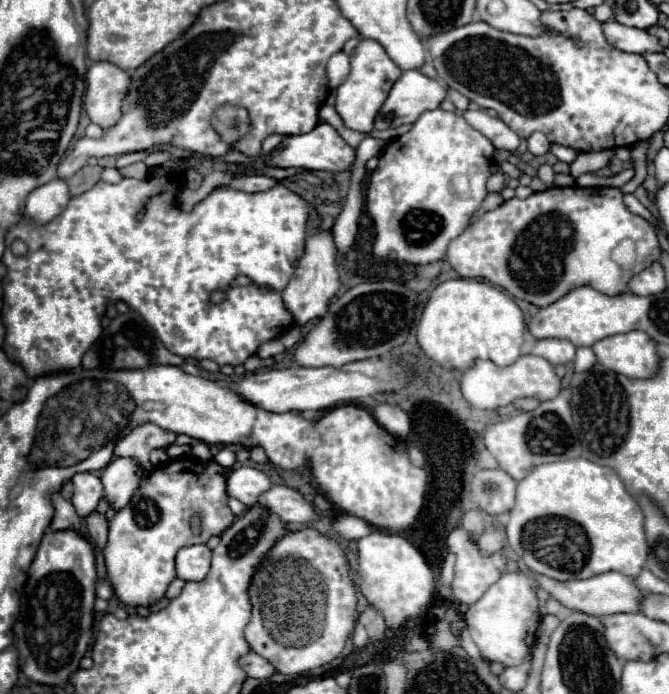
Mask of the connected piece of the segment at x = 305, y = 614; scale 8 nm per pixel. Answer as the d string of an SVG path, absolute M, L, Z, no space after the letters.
M311 527L295 531L275 543L275 547L259 565L249 587L249 595L253 603L253 619L245 629L245 639L257 655L265 657L279 673L285 675L299 675L303 671L331 663L341 655L355 627L357 589L349 575L347 555L337 539L325 537Z

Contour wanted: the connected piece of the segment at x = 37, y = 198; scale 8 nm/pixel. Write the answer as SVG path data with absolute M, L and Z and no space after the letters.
M53 179L27 195L25 215L37 223L49 223L55 219L69 203L69 187L65 179Z

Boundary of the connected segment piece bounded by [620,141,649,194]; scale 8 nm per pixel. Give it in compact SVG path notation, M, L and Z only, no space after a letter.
M639 141L635 145L631 145L631 161L635 165L635 176L620 190L624 194L633 193L647 177L647 149L649 143L647 141Z

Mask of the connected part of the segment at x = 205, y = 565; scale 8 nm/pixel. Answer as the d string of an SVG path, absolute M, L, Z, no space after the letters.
M207 545L183 547L177 553L177 577L183 581L201 581L211 567L211 549Z

